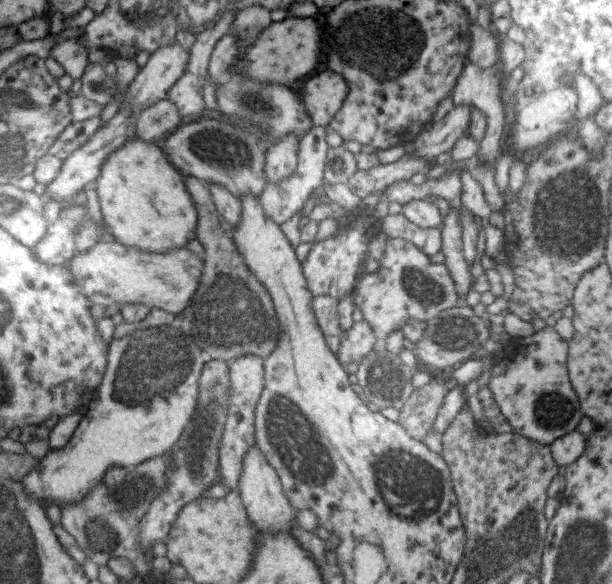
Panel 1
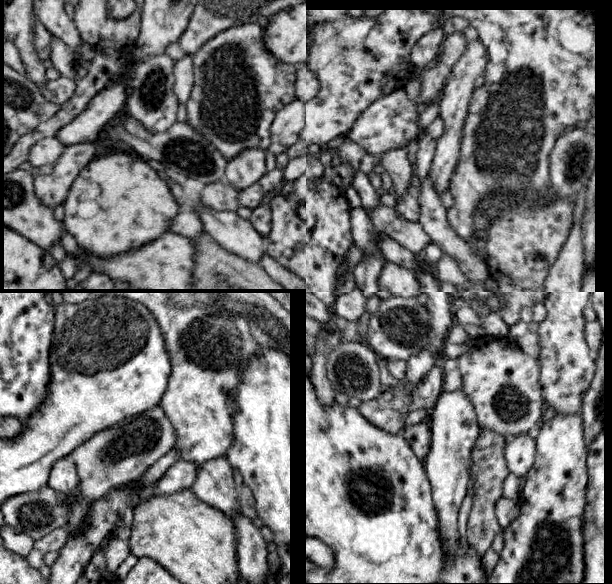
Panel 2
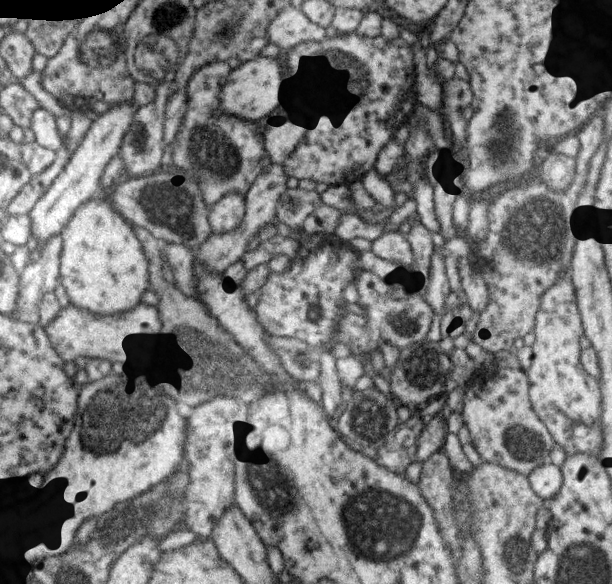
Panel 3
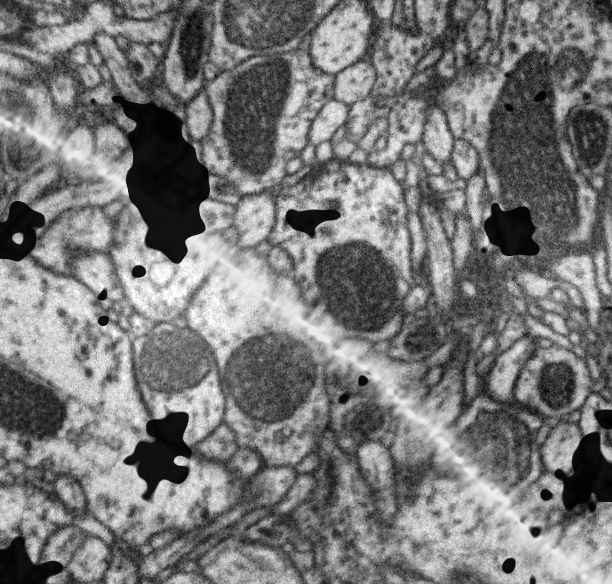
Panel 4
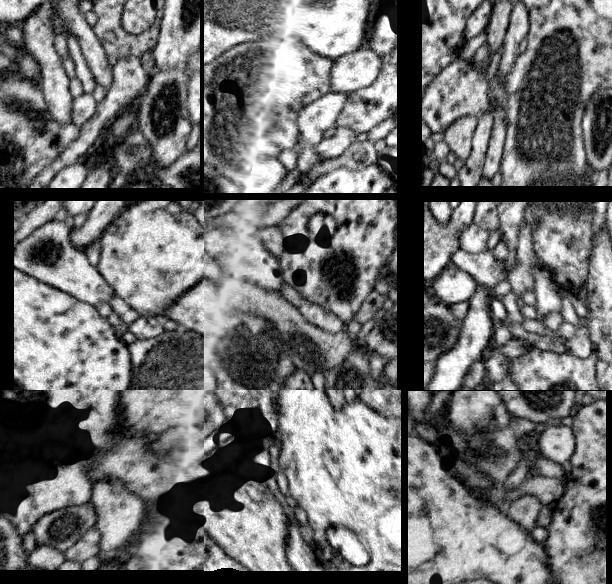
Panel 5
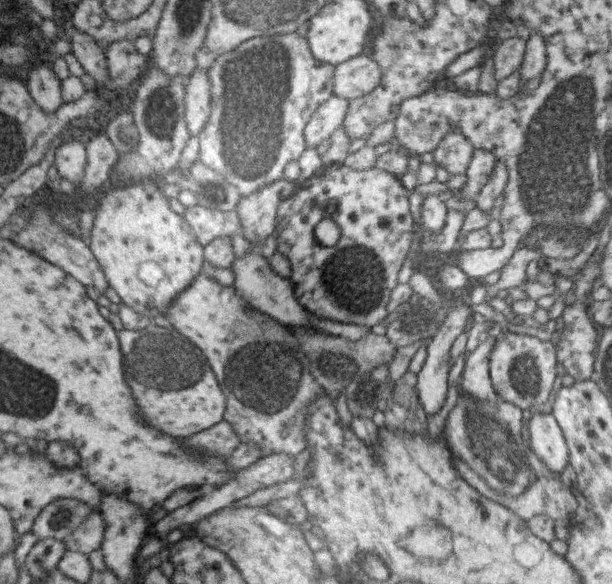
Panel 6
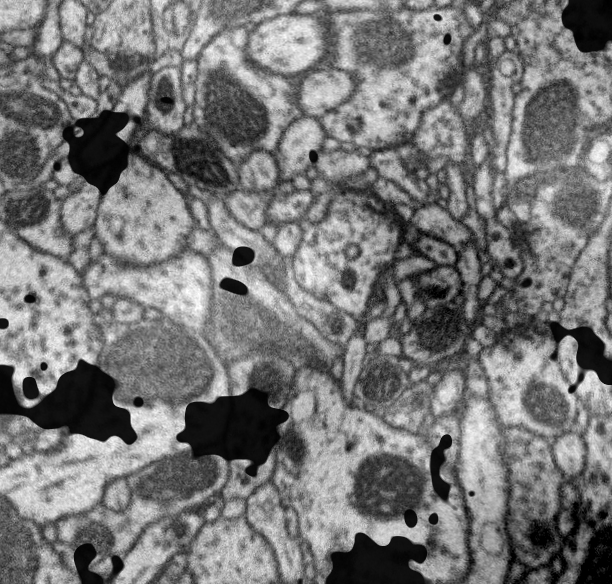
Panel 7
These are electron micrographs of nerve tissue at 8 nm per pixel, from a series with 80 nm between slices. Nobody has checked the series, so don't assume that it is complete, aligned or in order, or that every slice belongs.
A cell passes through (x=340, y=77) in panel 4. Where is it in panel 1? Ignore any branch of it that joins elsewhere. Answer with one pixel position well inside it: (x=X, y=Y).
(x=321, y=99)

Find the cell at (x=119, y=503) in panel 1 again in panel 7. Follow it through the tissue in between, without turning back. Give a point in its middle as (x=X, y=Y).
(x=185, y=484)

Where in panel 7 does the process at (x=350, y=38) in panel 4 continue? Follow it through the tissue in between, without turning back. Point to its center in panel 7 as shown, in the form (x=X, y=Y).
(x=283, y=46)

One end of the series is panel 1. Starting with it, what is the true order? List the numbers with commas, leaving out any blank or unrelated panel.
1, 3, 7, 2, 5, 6, 4

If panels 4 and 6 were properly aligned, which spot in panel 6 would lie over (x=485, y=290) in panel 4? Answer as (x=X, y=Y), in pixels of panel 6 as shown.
(x=475, y=282)

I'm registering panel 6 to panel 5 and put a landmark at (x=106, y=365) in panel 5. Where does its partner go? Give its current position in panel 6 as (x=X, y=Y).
(x=96, y=345)

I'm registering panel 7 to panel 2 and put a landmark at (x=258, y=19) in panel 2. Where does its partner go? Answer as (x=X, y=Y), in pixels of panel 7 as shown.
(x=251, y=29)

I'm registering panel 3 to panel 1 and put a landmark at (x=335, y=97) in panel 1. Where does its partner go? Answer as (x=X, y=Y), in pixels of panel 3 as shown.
(x=290, y=137)

